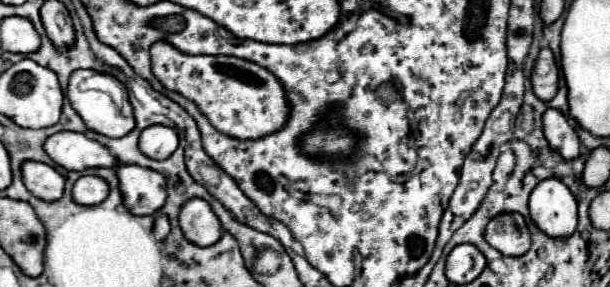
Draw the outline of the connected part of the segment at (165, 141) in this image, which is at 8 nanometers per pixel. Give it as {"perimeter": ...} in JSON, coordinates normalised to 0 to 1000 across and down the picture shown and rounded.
{"perimeter":[[[249,436],[230,470],[230,519],[246,554],[275,554],[292,519],[292,463],[282,443]]]}

